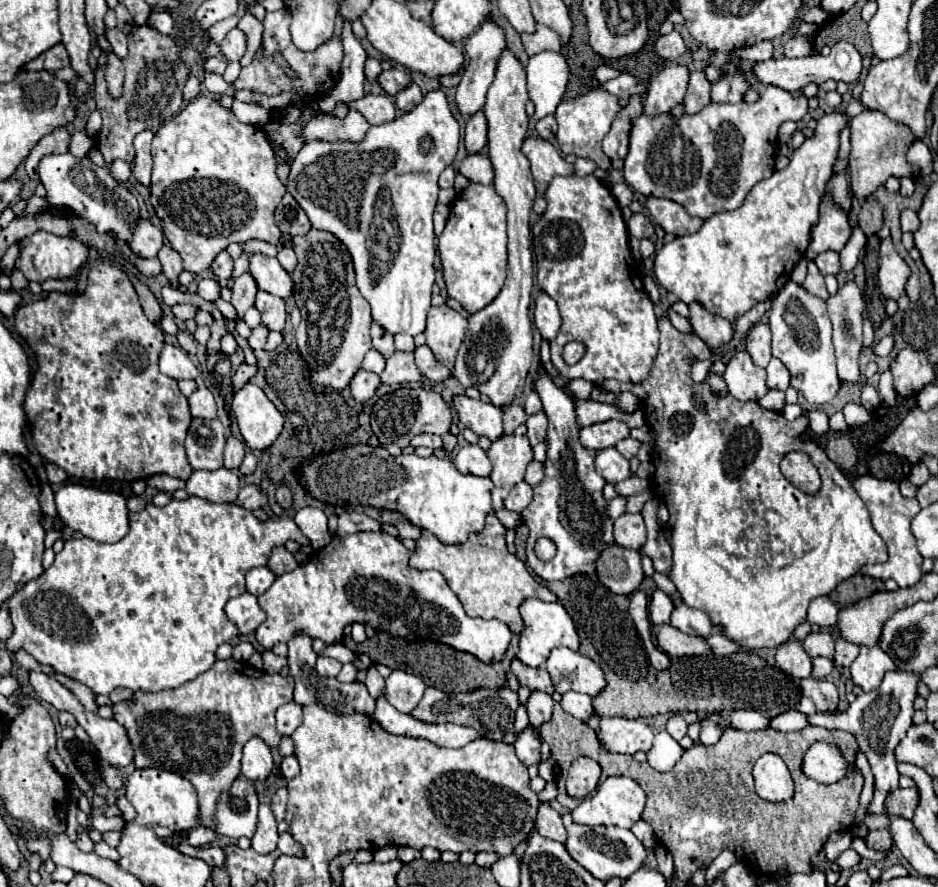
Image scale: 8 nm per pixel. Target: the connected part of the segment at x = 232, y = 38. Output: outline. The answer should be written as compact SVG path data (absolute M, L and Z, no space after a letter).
M234 27L222 39L222 43L214 43L214 41L208 43L208 47L204 49L204 59L222 55L228 63L232 63L232 61L240 61L240 57L244 55L244 51L246 51L246 35L244 35L244 31L240 31L238 27Z

